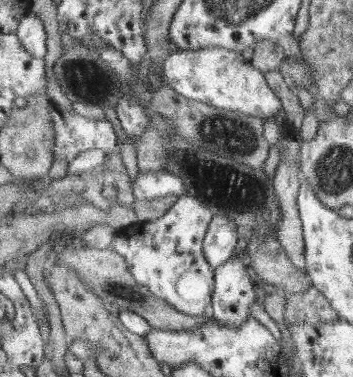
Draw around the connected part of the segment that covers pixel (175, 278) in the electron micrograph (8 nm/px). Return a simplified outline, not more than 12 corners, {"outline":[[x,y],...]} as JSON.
{"outline":[[188,194],[124,228],[113,249],[137,284],[211,312],[213,211]]}

